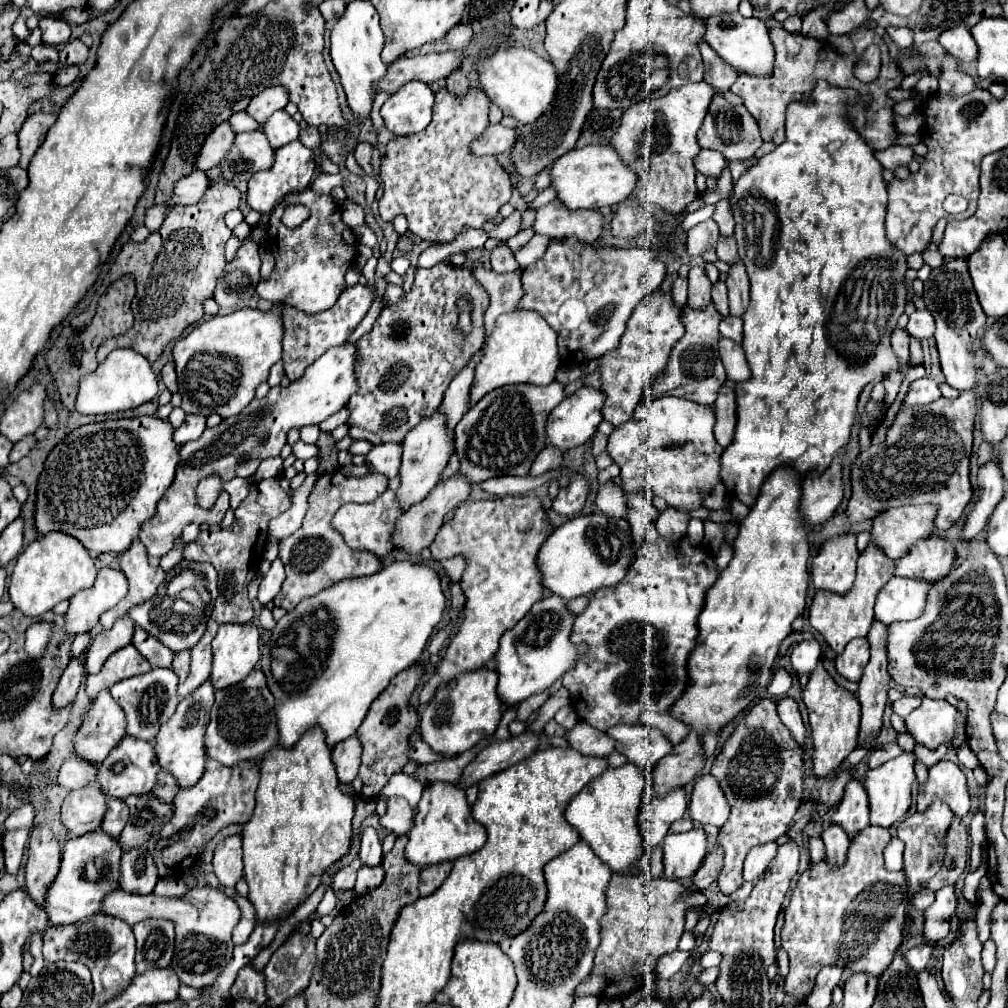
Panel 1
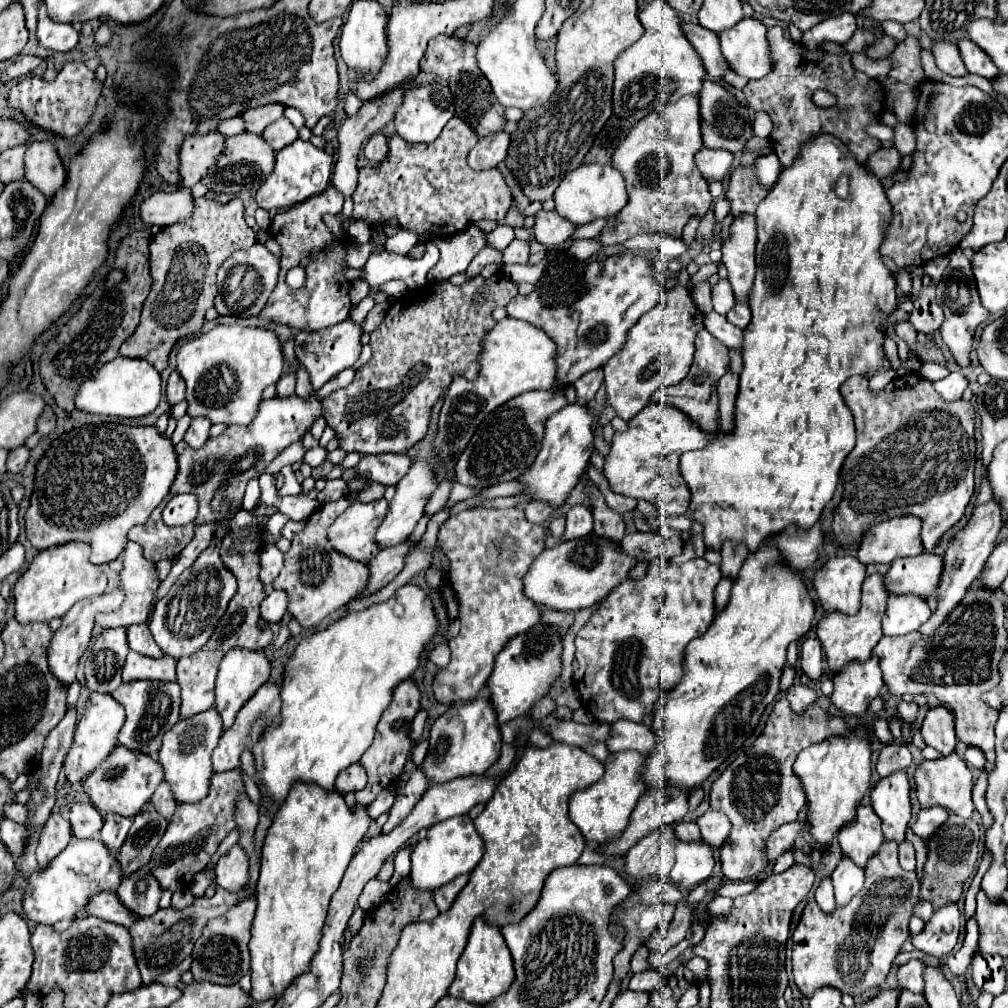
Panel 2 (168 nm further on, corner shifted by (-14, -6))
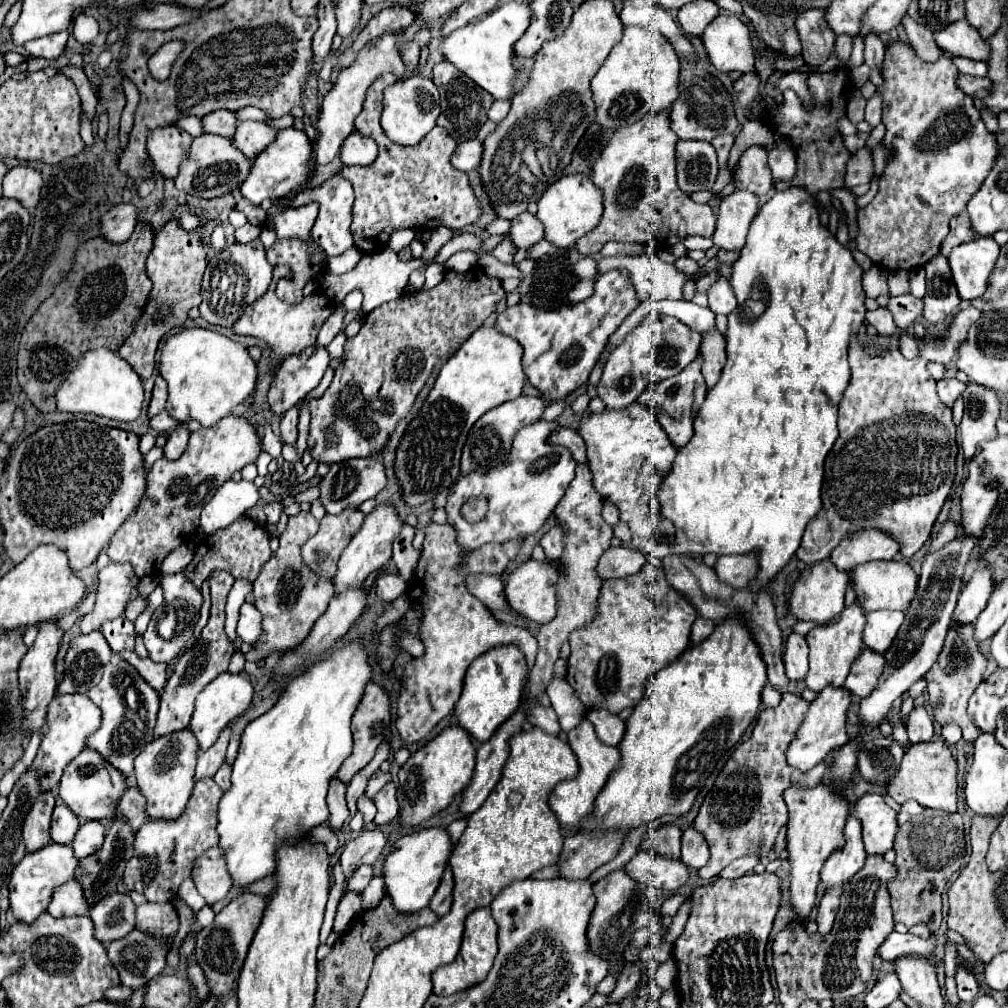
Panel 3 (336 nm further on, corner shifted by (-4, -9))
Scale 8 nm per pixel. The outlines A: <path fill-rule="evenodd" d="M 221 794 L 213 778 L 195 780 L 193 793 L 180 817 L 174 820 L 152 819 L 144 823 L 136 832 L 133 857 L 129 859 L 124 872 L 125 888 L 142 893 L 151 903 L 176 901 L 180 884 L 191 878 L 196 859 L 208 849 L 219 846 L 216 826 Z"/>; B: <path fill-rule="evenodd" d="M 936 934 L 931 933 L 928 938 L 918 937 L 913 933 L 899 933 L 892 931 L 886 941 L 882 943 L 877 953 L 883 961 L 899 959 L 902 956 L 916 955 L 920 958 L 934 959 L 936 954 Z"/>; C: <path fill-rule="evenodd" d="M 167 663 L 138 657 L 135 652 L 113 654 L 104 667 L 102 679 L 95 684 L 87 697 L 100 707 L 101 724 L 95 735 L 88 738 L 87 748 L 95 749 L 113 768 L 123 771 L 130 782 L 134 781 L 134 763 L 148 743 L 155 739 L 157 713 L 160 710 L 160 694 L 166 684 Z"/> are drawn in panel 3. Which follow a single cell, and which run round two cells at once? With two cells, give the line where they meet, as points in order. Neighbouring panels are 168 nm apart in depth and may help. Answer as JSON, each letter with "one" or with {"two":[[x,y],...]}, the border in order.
{"A":"one","B":"one","C":{"two":[[119,653],[149,684],[160,692]]}}

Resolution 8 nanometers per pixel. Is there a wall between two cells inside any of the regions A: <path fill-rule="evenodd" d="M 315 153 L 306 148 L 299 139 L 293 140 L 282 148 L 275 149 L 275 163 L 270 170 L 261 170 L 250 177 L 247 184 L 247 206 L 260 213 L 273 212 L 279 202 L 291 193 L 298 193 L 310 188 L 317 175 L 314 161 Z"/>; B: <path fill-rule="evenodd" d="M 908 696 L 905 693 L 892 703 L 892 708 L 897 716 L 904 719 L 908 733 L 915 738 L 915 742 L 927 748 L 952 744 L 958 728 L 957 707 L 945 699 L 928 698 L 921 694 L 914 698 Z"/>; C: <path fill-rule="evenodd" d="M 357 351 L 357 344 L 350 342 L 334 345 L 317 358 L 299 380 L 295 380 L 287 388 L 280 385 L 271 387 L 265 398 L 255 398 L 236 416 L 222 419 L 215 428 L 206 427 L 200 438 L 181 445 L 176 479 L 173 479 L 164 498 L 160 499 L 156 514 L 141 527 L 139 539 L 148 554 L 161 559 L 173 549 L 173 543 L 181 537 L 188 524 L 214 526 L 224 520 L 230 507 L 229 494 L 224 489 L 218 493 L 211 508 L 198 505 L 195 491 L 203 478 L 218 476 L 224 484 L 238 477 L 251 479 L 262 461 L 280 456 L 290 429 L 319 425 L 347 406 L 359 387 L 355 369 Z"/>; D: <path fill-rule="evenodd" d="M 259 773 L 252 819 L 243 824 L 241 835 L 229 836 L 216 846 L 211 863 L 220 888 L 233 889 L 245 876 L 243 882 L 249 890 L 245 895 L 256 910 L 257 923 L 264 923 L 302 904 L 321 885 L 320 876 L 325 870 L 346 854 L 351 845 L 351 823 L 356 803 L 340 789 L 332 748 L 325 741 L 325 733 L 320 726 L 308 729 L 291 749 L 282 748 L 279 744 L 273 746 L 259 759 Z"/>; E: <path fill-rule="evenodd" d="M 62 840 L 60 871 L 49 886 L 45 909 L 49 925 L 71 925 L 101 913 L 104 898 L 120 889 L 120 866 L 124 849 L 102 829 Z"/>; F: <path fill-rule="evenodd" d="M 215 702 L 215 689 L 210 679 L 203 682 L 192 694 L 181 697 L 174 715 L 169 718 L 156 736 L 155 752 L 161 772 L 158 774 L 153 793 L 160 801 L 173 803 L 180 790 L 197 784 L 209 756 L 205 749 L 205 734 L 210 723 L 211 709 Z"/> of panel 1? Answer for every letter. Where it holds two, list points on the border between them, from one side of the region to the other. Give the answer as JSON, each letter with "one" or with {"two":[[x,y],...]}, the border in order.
{"A":"one","B":{"two":[[918,696],[918,704],[905,719]]},"C":"one","D":{"two":[[241,835],[242,855],[244,875]]},"E":"one","F":{"two":[[161,771],[167,771],[182,788]]}}

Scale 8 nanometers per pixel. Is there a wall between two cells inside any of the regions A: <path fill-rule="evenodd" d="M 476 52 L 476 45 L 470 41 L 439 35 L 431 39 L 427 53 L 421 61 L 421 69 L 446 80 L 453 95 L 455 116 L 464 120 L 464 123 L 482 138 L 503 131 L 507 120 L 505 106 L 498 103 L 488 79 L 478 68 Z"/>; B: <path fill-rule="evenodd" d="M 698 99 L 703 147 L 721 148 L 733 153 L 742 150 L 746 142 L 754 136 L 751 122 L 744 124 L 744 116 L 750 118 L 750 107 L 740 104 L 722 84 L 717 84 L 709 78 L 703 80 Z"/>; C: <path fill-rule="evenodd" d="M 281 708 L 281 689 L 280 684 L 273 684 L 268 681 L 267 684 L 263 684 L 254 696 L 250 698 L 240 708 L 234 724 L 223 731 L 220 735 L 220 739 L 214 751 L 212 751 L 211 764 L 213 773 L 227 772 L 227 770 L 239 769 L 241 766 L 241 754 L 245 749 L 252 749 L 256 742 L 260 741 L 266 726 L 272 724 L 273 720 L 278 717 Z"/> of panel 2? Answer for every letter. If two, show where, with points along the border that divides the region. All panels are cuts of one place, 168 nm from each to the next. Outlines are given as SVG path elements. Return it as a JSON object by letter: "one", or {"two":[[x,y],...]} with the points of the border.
{"A":"one","B":"one","C":"one"}

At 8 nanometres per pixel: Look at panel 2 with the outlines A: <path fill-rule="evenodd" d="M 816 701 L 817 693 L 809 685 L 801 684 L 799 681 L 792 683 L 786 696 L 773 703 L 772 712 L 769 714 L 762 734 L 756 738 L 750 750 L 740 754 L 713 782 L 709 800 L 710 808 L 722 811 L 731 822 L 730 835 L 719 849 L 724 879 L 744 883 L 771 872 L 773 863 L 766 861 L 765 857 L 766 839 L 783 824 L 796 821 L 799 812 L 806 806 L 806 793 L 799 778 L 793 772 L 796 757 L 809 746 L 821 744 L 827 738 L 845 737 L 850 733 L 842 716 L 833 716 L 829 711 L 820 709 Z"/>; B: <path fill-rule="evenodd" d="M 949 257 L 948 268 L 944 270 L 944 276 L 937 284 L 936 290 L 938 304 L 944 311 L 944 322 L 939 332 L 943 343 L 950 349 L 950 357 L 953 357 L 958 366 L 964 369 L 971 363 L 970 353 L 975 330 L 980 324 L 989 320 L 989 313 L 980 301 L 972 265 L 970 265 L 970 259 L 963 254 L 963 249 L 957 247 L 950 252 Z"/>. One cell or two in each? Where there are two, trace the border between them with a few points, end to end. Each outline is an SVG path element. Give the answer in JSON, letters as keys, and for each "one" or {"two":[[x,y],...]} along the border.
{"A":{"two":[[785,696],[790,706],[798,713],[803,712],[815,701]]},"B":"one"}

